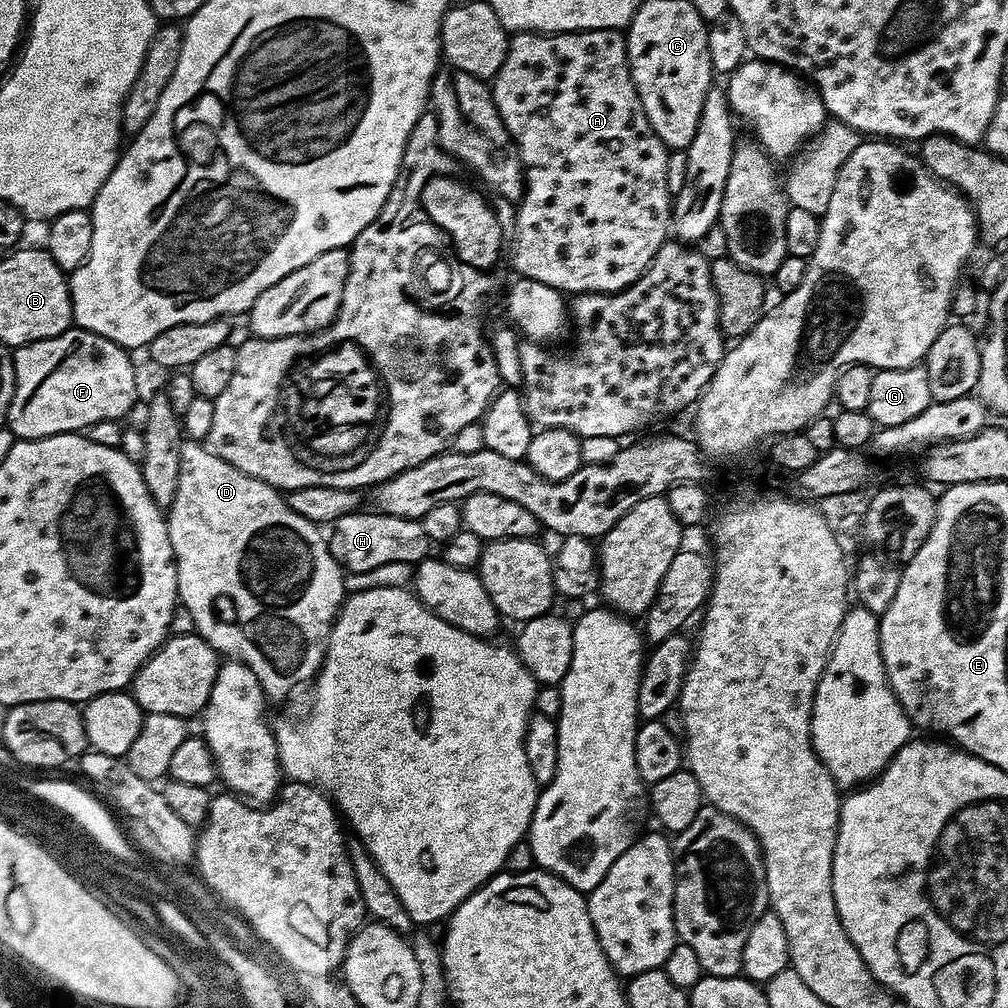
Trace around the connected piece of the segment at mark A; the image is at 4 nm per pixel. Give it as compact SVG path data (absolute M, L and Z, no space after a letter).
M592 28L588 32L518 32L515 33L508 41L508 49L506 50L506 58L502 62L502 66L498 70L498 74L493 76L490 81L492 97L494 98L494 106L498 106L498 114L502 118L502 122L506 126L506 130L512 136L512 141L516 144L516 149L520 155L520 161L524 167L524 198L519 201L516 212L516 241L511 241L510 252L512 248L512 264L516 267L515 275L520 278L527 278L534 282L542 282L546 286L556 288L562 294L579 294L582 292L620 292L626 286L630 286L638 279L650 266L650 262L654 258L654 254L658 254L658 250L669 239L670 221L672 218L672 202L673 193L668 190L666 182L666 166L668 165L668 154L670 149L664 145L662 138L658 138L658 134L654 134L654 126L650 126L650 118L646 118L646 110L642 106L642 102L638 98L638 90L632 81L632 72L628 68L628 42L623 31L614 28Z

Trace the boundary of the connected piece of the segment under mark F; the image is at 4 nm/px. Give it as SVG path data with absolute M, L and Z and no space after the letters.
M75 326L66 329L65 332L58 334L54 338L46 338L33 344L24 344L21 348L15 349L16 385L14 386L12 401L8 407L6 427L19 439L37 440L38 438L46 438L47 436L62 434L63 432L83 433L92 424L97 424L103 420L123 421L125 417L127 417L129 410L132 409L132 405L135 404L138 399L138 393L136 393L136 368L132 365L132 360L128 356L131 355L129 355L125 349L119 348L114 342L110 342L106 338L102 338L93 332L88 332L85 328Z

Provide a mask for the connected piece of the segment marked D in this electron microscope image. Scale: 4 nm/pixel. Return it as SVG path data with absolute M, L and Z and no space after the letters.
M185 442L182 446L182 462L178 474L178 490L174 494L172 507L167 509L168 533L170 546L176 555L176 577L178 578L178 600L186 610L190 610L190 618L194 618L194 626L198 636L205 640L209 649L223 654L225 657L239 660L250 666L264 687L265 697L280 700L288 696L299 684L313 679L324 665L324 655L328 652L328 639L332 633L332 624L340 612L340 606L346 599L346 572L334 558L328 548L328 542L321 525L302 518L296 514L287 502L285 493L281 489L270 486L242 470L238 470L230 462L226 462L211 448L200 442Z

